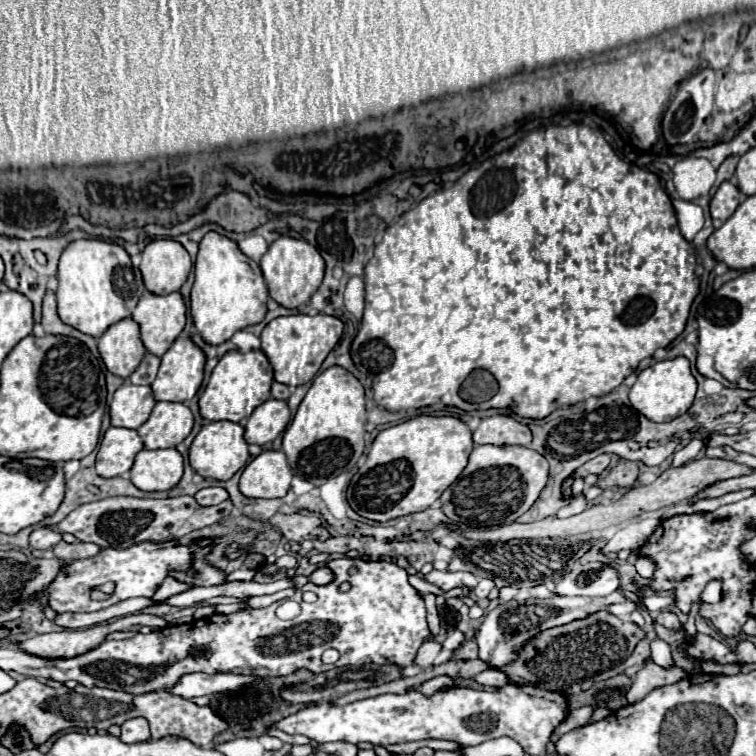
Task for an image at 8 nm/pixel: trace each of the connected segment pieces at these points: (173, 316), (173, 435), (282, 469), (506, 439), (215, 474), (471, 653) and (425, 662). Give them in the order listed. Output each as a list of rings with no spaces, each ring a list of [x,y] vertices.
[[[145,292],[131,316],[141,328],[141,342],[153,356],[163,356],[185,328],[185,302],[179,292],[155,296]]]
[[[157,402],[149,420],[137,430],[147,450],[175,448],[193,428],[193,414],[185,404]]]
[[[269,450],[253,458],[239,480],[239,490],[247,498],[283,498],[291,488],[293,472],[279,450]]]
[[[489,416],[483,418],[479,428],[473,432],[475,444],[493,444],[493,446],[529,446],[531,430],[527,424],[513,416]]]
[[[211,422],[201,428],[189,448],[191,468],[209,480],[229,480],[235,472],[239,472],[249,460],[247,442],[243,438],[243,426],[235,422]]]
[[[469,638],[469,640],[465,640],[465,642],[461,642],[461,646],[455,650],[455,654],[457,656],[467,656],[467,658],[477,658],[477,642],[475,642],[475,638]]]
[[[431,640],[431,642],[425,642],[425,644],[419,648],[417,656],[415,656],[415,664],[427,668],[427,666],[433,664],[433,660],[437,658],[439,652],[441,652],[441,644],[437,644],[437,642],[433,642],[433,640]]]

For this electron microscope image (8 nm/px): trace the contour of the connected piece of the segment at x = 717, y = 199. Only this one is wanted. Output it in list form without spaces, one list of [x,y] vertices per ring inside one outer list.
[[[723,182],[711,198],[711,218],[725,222],[725,218],[729,218],[729,214],[733,214],[739,204],[741,192],[737,190],[737,186],[733,186],[731,182]]]

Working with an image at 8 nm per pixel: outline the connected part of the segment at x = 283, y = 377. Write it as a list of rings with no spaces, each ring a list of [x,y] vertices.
[[[325,314],[281,316],[271,320],[261,332],[261,350],[265,352],[265,356],[273,366],[275,380],[295,388],[313,380],[323,360],[339,344],[341,336],[343,336],[343,322],[339,318],[329,318]]]

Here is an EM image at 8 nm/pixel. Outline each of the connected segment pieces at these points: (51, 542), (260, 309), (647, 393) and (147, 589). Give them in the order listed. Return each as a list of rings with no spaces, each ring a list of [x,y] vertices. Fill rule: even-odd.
[[[37,528],[37,530],[31,534],[29,542],[31,542],[33,548],[45,550],[45,548],[53,548],[55,544],[59,544],[61,538],[63,538],[63,534],[57,532],[55,528]]]
[[[217,232],[203,236],[195,258],[195,284],[191,290],[191,316],[201,338],[219,346],[235,332],[259,324],[267,314],[269,292],[257,262],[247,258],[233,240]]]
[[[675,358],[675,360],[657,362],[657,364],[641,370],[635,386],[629,392],[629,400],[631,400],[633,408],[637,412],[641,412],[645,418],[649,418],[653,422],[669,422],[669,420],[675,420],[677,416],[683,416],[691,408],[691,404],[695,400],[695,392],[697,392],[697,382],[691,374],[689,360]]]
[[[197,540],[195,544],[181,544],[181,542],[141,542],[137,546],[125,548],[125,550],[113,550],[105,548],[95,558],[87,560],[75,560],[65,564],[63,574],[49,586],[49,606],[57,612],[95,612],[101,608],[109,608],[121,600],[145,596],[151,598],[155,590],[161,586],[161,582],[173,572],[185,572],[191,566],[191,560],[195,558],[195,552],[199,548],[209,546],[209,540]],[[107,582],[115,584],[115,590],[111,596],[103,602],[91,600],[91,592],[97,586],[103,586]]]

